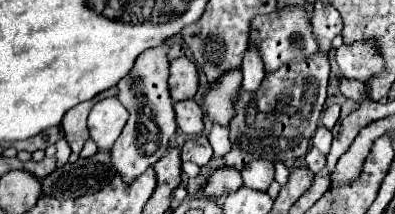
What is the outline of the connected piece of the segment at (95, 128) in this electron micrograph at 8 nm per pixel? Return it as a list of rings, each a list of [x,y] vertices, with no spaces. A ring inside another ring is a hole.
[[[117,97],[101,99],[89,113],[89,133],[101,151],[109,151],[129,119],[129,111]]]

